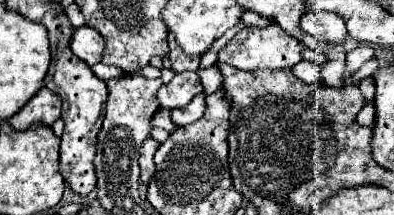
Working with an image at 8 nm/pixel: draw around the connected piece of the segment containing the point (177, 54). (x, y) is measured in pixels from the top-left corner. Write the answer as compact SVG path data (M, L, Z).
M169 34L169 60L171 60L173 72L185 72L185 70L199 68L199 56L185 56L179 44L173 40L173 34Z

